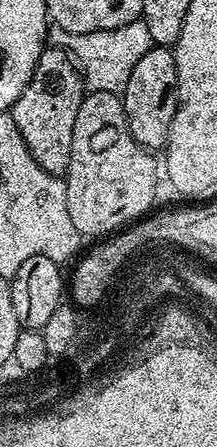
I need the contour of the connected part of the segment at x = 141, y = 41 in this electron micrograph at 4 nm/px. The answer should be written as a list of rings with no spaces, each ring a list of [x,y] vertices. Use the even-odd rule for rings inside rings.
[[[142,20],[126,24],[122,28],[90,32],[89,34],[71,34],[62,28],[52,26],[50,42],[53,46],[68,51],[84,75],[84,84],[89,91],[110,90],[123,91],[126,80],[130,80],[130,72],[134,72],[134,64],[146,56],[146,52],[153,45],[150,31]]]

